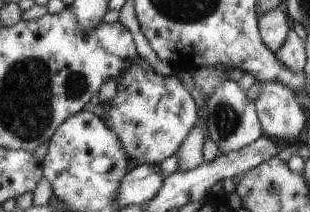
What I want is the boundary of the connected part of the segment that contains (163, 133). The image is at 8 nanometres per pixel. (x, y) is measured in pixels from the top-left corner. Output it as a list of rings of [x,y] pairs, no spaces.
[[[141,59],[120,74],[115,83],[115,97],[108,105],[102,104],[105,117],[101,119],[116,133],[126,156],[135,160],[137,165],[145,162],[158,164],[172,153],[177,153],[198,120],[195,99],[177,76],[156,75]]]

